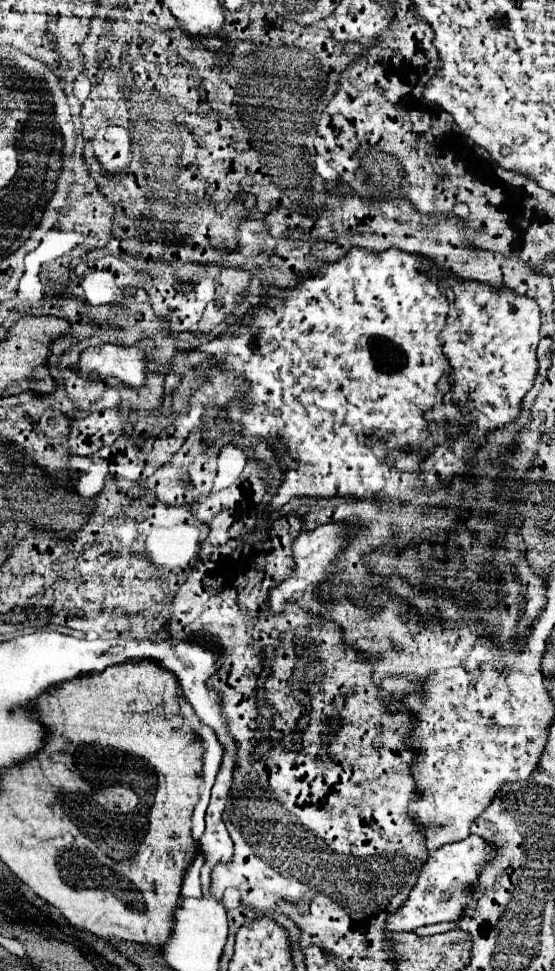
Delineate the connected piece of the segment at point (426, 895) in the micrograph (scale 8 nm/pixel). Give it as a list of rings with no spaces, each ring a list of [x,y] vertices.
[[[470,834],[466,840],[438,848],[424,864],[422,872],[418,874],[418,882],[410,890],[406,902],[386,918],[386,930],[412,932],[428,924],[456,922],[462,916],[464,906],[470,902],[468,888],[472,886],[472,882],[476,882],[478,872],[490,858],[492,858],[492,848],[480,836],[474,834]]]

